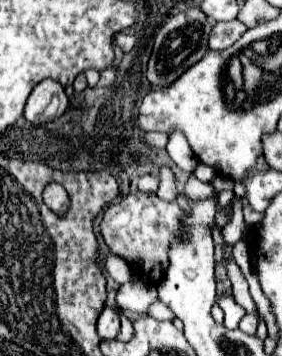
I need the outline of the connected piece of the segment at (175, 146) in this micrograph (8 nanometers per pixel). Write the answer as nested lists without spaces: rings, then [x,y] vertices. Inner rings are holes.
[[[173,129],[169,133],[167,153],[175,161],[175,165],[179,165],[183,171],[193,171],[195,165],[197,165],[197,157],[193,157],[193,151],[189,149],[189,143],[185,141],[185,137],[179,129]]]

